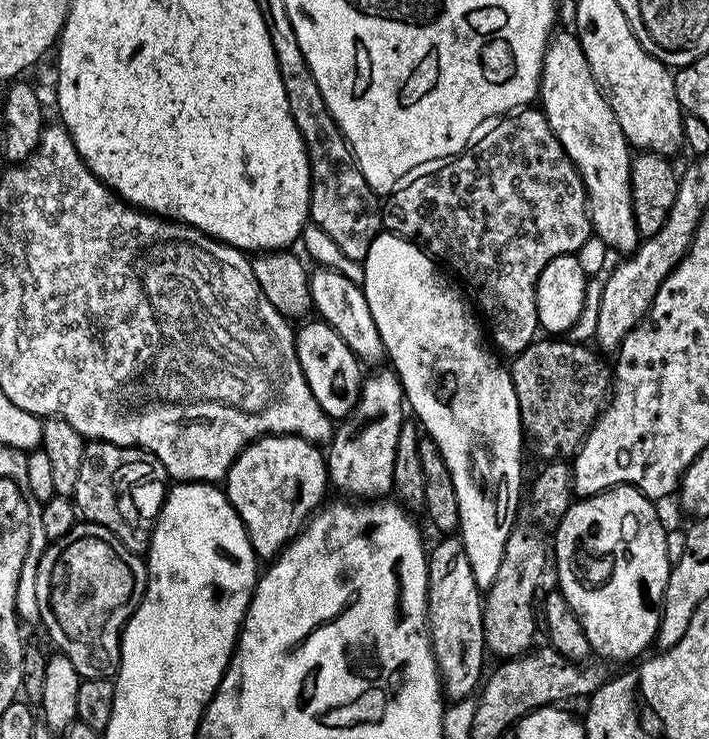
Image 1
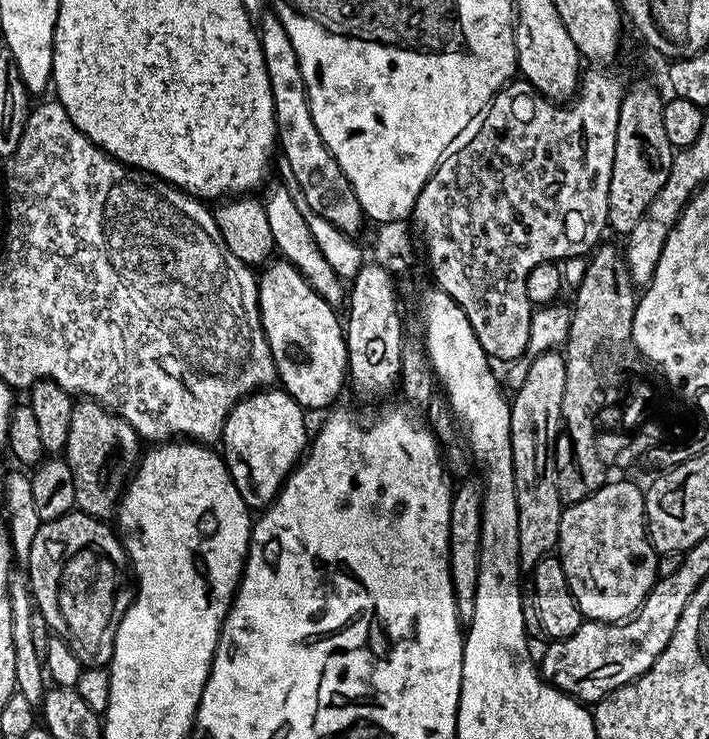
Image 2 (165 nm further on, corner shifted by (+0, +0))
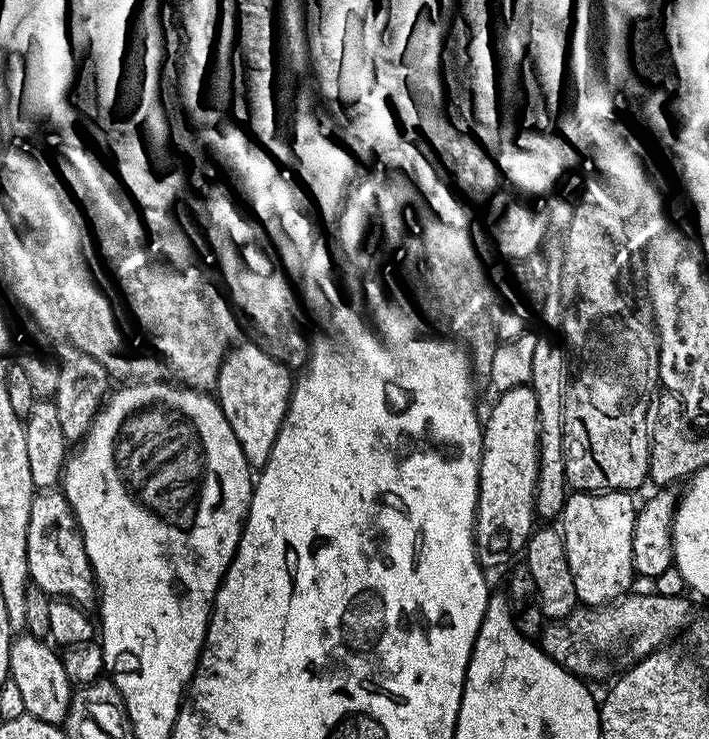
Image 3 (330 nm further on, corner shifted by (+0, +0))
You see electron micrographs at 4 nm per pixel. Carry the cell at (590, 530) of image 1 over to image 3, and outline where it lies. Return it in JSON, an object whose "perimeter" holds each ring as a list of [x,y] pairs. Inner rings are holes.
{"perimeter":[[[573,491],[564,501],[562,531],[566,542],[566,562],[570,562],[576,599],[581,605],[610,604],[631,589],[628,587],[634,577],[632,539],[638,511],[637,501],[632,499],[627,492]]]}

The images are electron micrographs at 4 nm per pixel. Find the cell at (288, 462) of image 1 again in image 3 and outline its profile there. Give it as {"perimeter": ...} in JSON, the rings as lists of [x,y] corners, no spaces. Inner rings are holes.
{"perimeter":[[[237,343],[225,356],[216,379],[214,396],[226,422],[230,422],[230,430],[234,430],[234,438],[238,438],[238,446],[242,446],[242,454],[253,469],[259,470],[270,458],[270,450],[274,450],[278,430],[286,418],[294,376],[259,343],[244,343]]]}

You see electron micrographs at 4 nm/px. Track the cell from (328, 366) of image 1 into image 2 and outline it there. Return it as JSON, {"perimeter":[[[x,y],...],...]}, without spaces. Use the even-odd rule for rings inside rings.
{"perimeter":[[[276,258],[259,273],[256,289],[260,303],[260,317],[266,334],[266,342],[270,346],[272,360],[276,363],[276,374],[285,392],[296,399],[305,410],[324,408],[337,403],[336,395],[345,391],[348,380],[348,347],[344,341],[344,324],[336,317],[337,309],[326,303],[318,293],[302,278],[289,260]]]}

